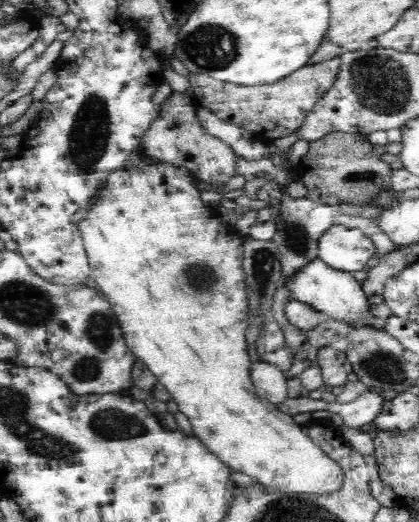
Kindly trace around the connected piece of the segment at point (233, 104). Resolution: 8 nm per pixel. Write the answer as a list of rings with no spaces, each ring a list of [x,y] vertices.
[[[335,57],[317,64],[313,63],[289,73],[289,76],[273,84],[260,84],[256,87],[225,83],[207,75],[189,74],[187,77],[198,106],[205,106],[223,122],[241,126],[259,136],[267,136],[272,142],[275,138],[289,137],[298,131],[322,93],[330,88],[338,74],[340,61],[341,57]]]

